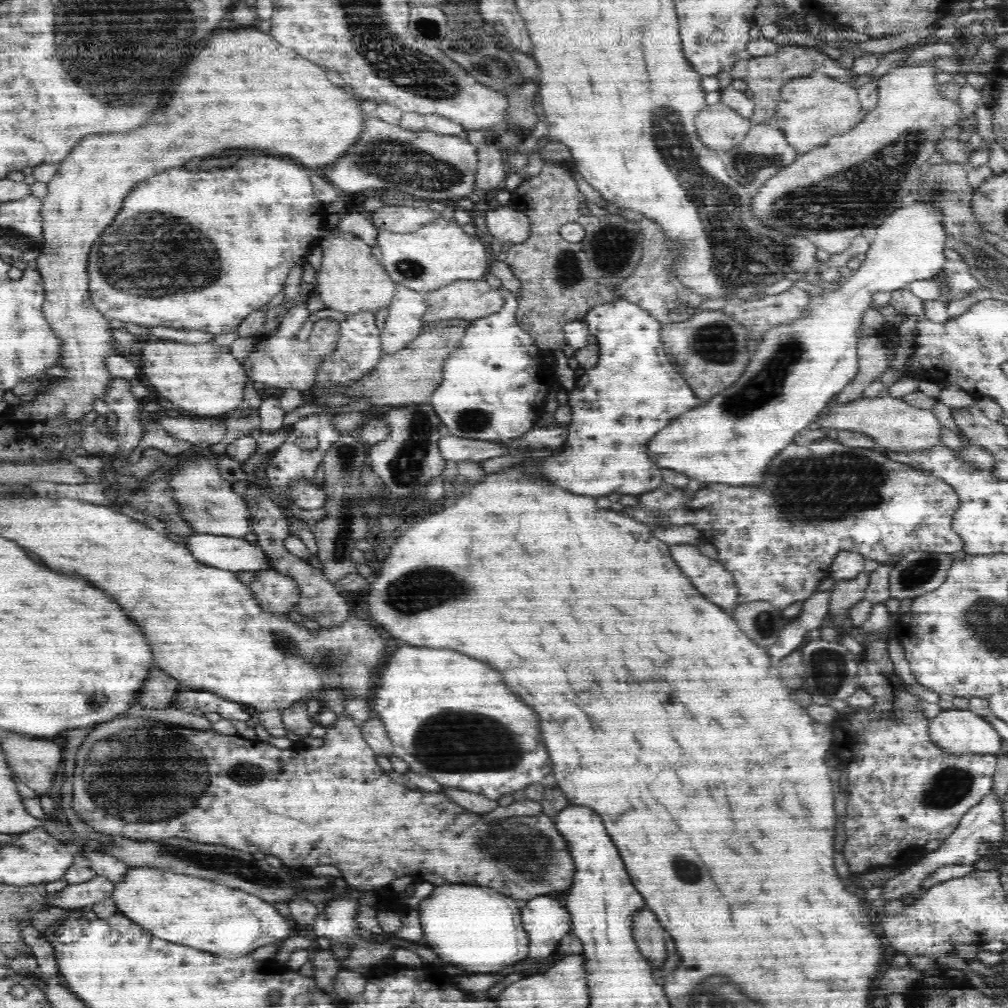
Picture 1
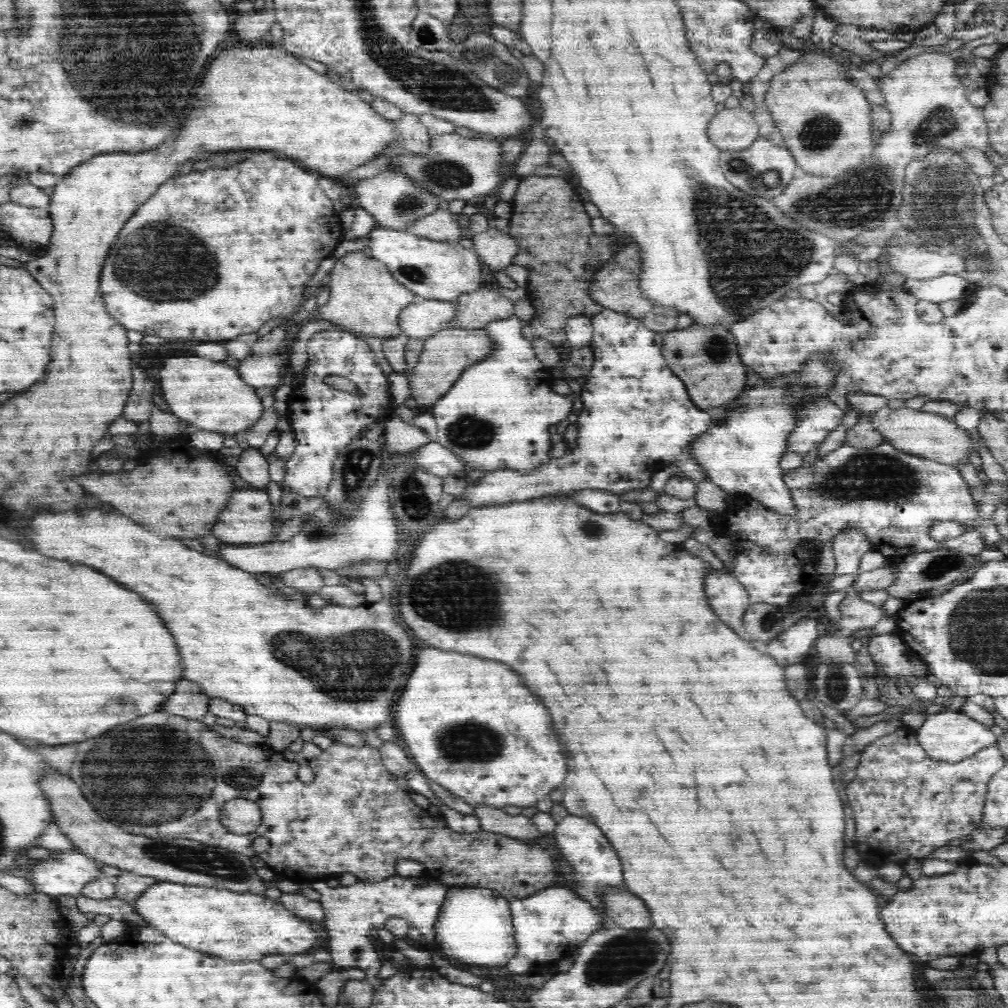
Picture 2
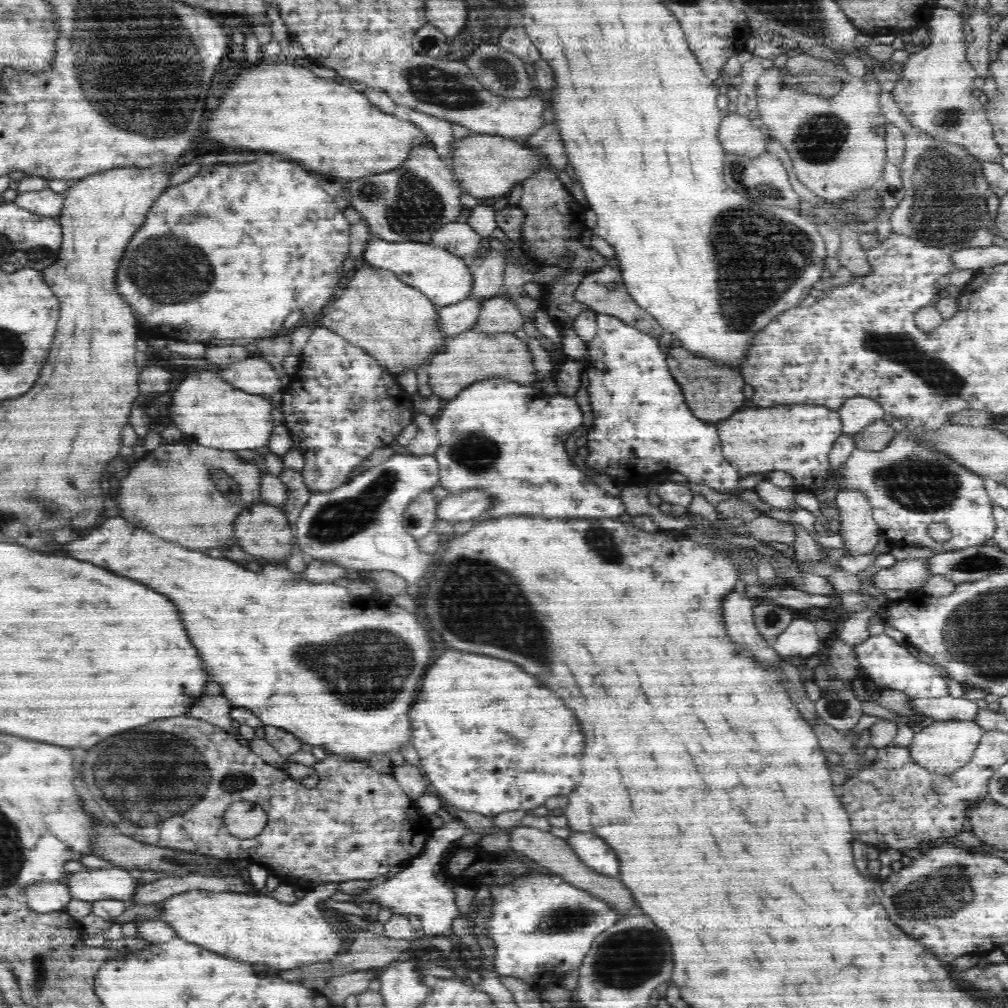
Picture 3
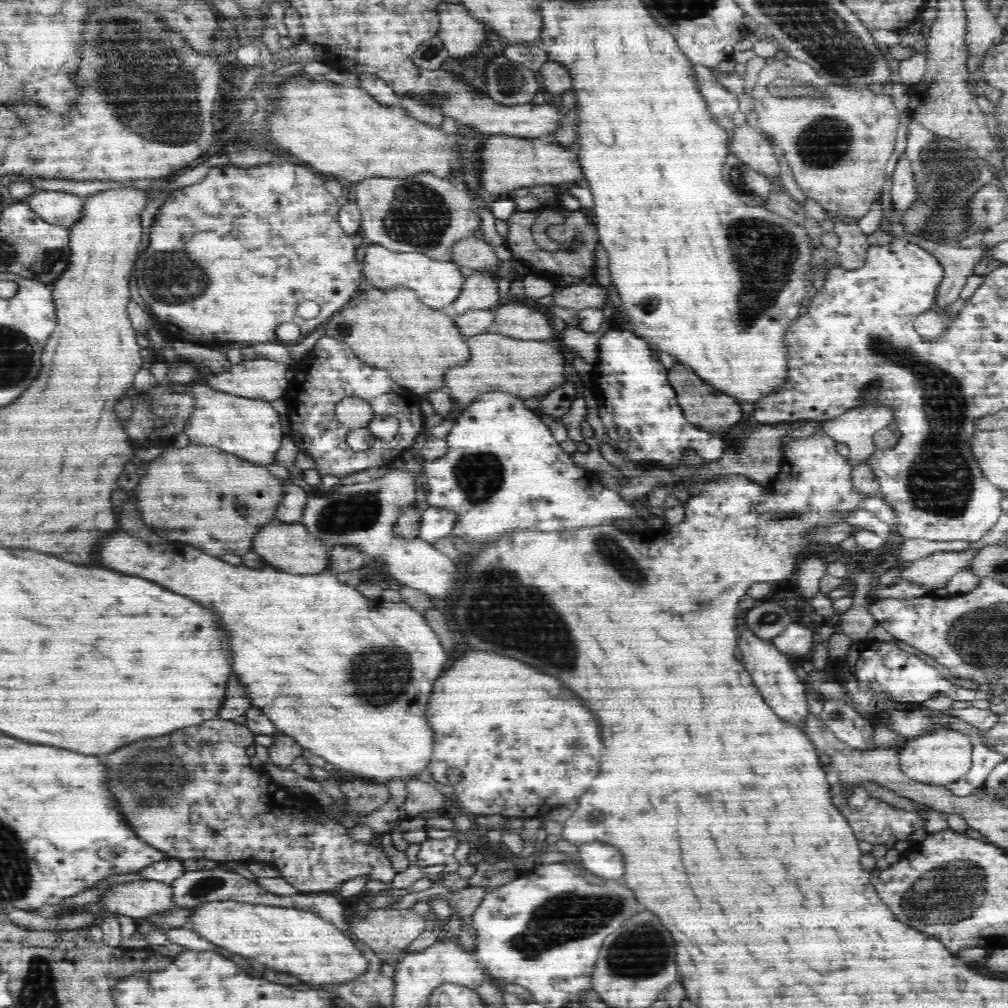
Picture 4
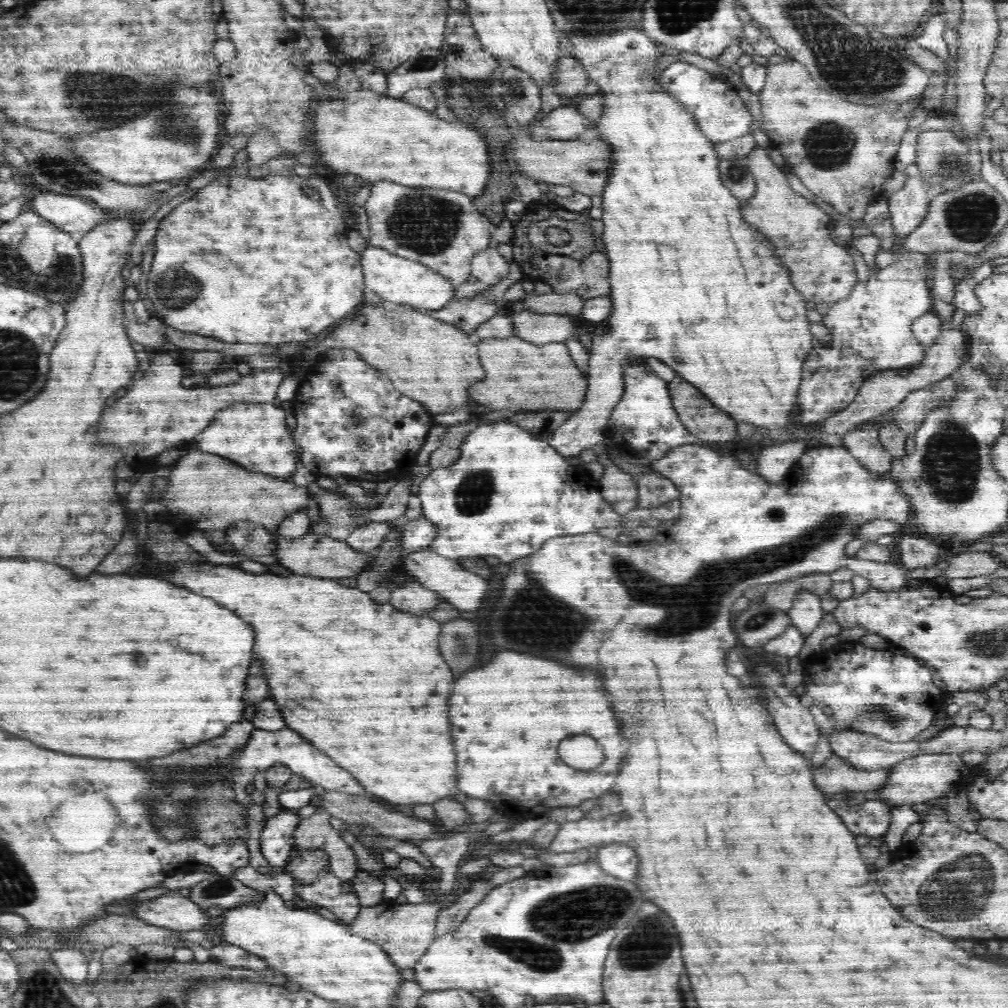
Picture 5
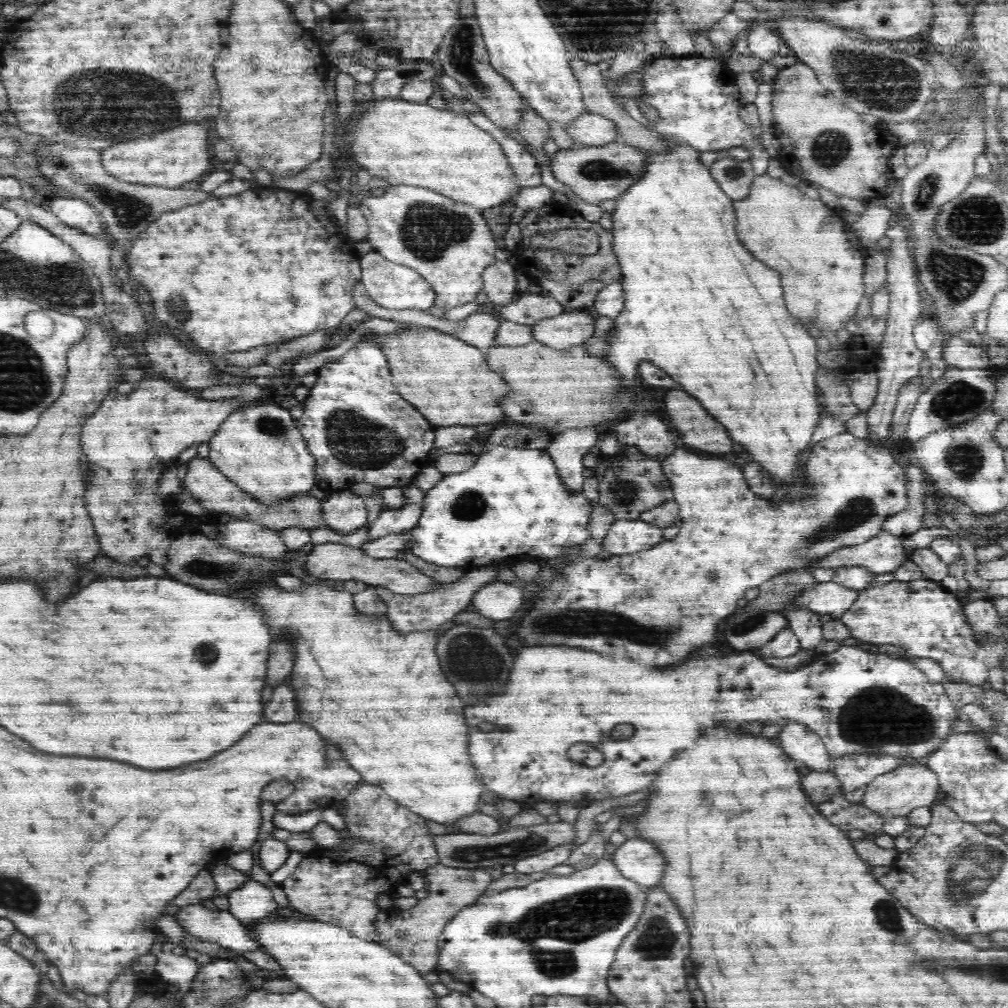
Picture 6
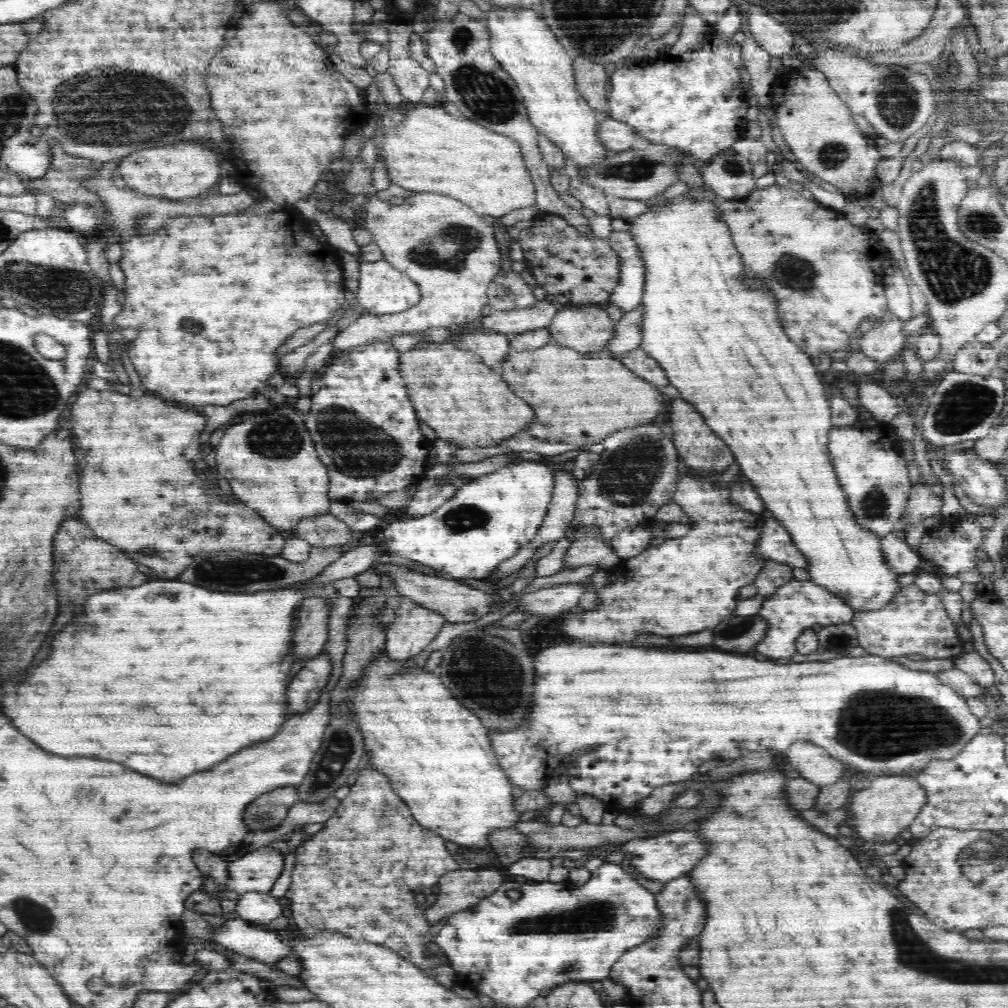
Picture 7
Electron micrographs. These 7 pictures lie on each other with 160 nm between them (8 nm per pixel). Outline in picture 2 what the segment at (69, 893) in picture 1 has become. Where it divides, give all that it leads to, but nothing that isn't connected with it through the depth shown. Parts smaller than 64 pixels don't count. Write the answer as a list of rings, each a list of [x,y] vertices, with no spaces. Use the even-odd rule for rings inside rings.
[[[84,894],[77,896],[77,906],[83,913],[93,912],[99,914],[101,919],[111,918],[112,920],[124,920],[134,923],[137,926],[146,926],[142,919],[132,911],[129,903],[120,900],[116,896],[102,896],[102,898],[92,898]]]

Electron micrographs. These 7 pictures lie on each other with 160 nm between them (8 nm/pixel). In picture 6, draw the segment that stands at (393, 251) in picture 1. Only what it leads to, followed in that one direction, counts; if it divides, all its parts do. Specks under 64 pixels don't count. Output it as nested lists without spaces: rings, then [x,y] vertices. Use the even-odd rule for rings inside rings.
[[[372,251],[360,257],[362,268],[360,282],[365,286],[368,296],[382,308],[390,310],[426,310],[436,302],[437,293],[432,285],[408,265],[388,260],[381,253]]]

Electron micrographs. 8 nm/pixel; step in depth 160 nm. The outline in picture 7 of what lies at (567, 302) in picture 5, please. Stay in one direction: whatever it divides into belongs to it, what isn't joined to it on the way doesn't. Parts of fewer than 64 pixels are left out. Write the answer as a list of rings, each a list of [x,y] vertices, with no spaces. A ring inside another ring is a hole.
[[[537,300],[534,305],[508,311],[492,311],[482,322],[483,330],[510,335],[520,334],[532,329],[547,328],[554,315],[563,306],[554,305],[546,300]]]

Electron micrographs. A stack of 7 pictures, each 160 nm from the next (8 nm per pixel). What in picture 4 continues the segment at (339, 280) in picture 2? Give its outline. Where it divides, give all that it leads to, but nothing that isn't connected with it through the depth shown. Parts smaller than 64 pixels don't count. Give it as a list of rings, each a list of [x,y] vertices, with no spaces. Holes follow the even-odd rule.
[[[396,284],[387,289],[366,286],[362,294],[351,299],[325,323],[326,337],[334,337],[351,346],[362,361],[389,372],[398,386],[418,399],[427,398],[434,390],[445,390],[443,372],[450,366],[465,363],[466,340],[454,320],[440,309],[430,308],[417,292]],[[360,328],[392,328],[392,330],[360,330]]]

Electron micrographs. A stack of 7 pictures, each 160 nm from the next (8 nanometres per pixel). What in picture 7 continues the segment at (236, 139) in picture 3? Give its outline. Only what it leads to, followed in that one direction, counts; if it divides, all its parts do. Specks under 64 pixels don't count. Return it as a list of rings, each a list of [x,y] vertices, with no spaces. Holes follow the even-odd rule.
[[[418,106],[406,118],[406,122],[394,130],[386,132],[386,140],[382,144],[386,166],[390,172],[391,183],[398,184],[413,192],[438,192],[452,196],[466,206],[470,206],[480,216],[507,216],[510,212],[537,205],[536,187],[522,158],[518,143],[506,138],[506,135],[490,132],[470,120],[454,118],[456,114],[448,114],[442,108],[434,106]]]

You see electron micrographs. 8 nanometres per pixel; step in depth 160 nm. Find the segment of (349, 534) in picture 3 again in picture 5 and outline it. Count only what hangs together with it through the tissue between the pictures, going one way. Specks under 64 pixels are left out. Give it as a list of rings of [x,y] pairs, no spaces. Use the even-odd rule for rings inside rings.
[[[418,549],[410,556],[404,558],[404,566],[406,572],[412,574],[418,580],[419,586],[426,587],[426,590],[434,591],[439,598],[443,598],[449,602],[452,607],[456,607],[459,611],[474,612],[482,608],[482,600],[486,600],[486,596],[490,592],[490,583],[488,579],[484,579],[481,575],[460,568],[457,560],[452,560],[446,556],[438,556],[438,553],[432,549]]]

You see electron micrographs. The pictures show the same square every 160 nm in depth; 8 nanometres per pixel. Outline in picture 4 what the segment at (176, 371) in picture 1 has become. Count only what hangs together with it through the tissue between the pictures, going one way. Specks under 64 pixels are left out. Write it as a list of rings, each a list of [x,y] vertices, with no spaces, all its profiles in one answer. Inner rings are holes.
[[[196,384],[192,392],[196,394],[196,414],[192,418],[188,415],[183,425],[192,444],[214,446],[264,467],[275,463],[285,434],[282,433],[280,415],[268,401],[236,396],[204,384]]]

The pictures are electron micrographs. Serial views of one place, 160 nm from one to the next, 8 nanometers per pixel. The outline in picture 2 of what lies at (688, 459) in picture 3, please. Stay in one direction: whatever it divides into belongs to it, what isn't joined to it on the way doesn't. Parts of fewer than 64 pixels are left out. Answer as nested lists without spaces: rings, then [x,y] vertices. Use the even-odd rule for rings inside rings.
[[[605,306],[587,317],[578,315],[570,317],[565,326],[567,344],[571,348],[588,347],[595,353],[595,361],[581,385],[577,400],[578,436],[570,450],[556,459],[548,459],[530,470],[520,472],[515,468],[496,468],[486,473],[480,484],[467,490],[470,504],[502,504],[502,500],[526,500],[540,496],[570,495],[582,491],[608,491],[621,495],[628,490],[642,490],[650,486],[650,479],[670,457],[680,459],[680,470],[694,483],[704,480],[702,471],[694,468],[694,463],[678,456],[686,440],[694,432],[702,432],[710,420],[722,416],[723,405],[700,408],[690,398],[687,386],[680,376],[676,376],[669,367],[663,354],[664,333],[646,325],[633,313],[618,312]],[[844,442],[839,448],[828,452],[822,459],[817,456],[810,466],[802,466],[801,464],[798,468],[792,468],[787,472],[782,472],[782,481],[787,491],[790,492],[790,512],[778,512],[777,509],[770,508],[769,505],[766,505],[762,500],[758,500],[757,497],[748,498],[748,495],[746,495],[746,498],[738,498],[738,500],[732,500],[732,502],[724,504],[722,514],[716,514],[718,518],[709,518],[708,516],[712,530],[716,535],[724,536],[724,538],[730,540],[730,542],[734,544],[734,548],[736,548],[730,574],[734,575],[734,577],[744,585],[750,603],[765,602],[775,607],[789,608],[792,600],[794,600],[796,596],[809,593],[820,580],[820,575],[806,576],[806,574],[814,574],[816,568],[818,568],[818,548],[822,548],[826,542],[832,542],[832,540],[838,538],[840,535],[862,535],[862,539],[870,545],[871,550],[882,554],[885,558],[890,554],[905,557],[909,554],[916,554],[916,552],[928,552],[938,550],[938,548],[943,550],[955,550],[972,556],[975,556],[982,550],[982,541],[978,539],[978,535],[966,533],[956,538],[944,540],[938,540],[937,537],[932,535],[932,530],[938,523],[945,523],[946,521],[964,521],[974,517],[974,499],[970,498],[970,488],[952,465],[935,463],[933,460],[927,458],[907,455],[906,453],[896,451],[887,443],[869,449],[866,447],[853,447]]]

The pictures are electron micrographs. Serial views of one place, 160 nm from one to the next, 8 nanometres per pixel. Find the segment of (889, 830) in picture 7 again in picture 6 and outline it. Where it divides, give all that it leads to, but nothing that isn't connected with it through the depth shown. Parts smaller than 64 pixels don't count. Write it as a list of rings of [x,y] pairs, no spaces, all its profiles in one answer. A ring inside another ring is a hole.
[[[919,759],[916,762],[902,764],[892,772],[876,776],[866,785],[866,791],[860,804],[877,811],[881,814],[882,821],[886,822],[893,817],[906,817],[914,808],[930,807],[933,800],[937,798],[939,790],[940,783],[937,773],[926,765],[925,760]]]

